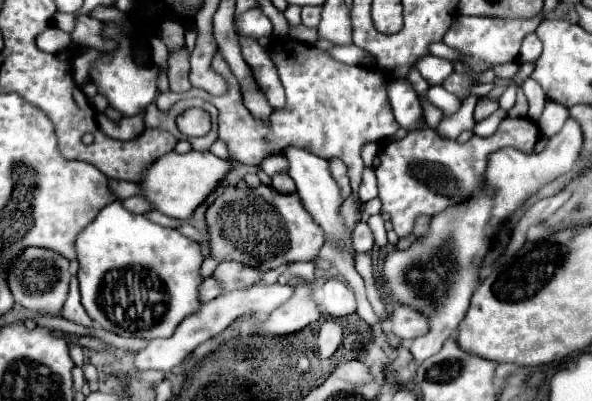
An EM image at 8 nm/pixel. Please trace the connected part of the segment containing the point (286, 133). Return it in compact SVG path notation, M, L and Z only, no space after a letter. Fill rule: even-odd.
M291 38L279 42L275 40L271 44L271 57L278 68L280 80L284 81L287 102L283 108L271 112L269 122L255 118L243 106L239 84L221 52L215 52L211 66L229 84L225 96L215 98L201 90L191 90L185 94L163 92L157 96L155 104L159 110L169 110L181 98L203 98L211 102L219 110L219 138L227 144L231 160L241 164L259 166L263 158L271 154L283 154L289 146L303 148L321 158L341 158L349 166L351 186L353 192L357 192L363 174L361 148L367 142L383 142L399 130L387 98L389 74L385 70L371 70L337 62L325 50Z

